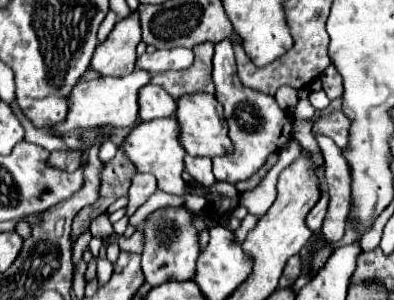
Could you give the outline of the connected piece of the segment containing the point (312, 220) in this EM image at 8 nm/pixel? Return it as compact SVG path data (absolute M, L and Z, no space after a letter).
M323 168L317 171L319 179L319 190L321 190L321 198L317 200L317 204L311 208L309 216L307 216L307 226L313 230L313 232L321 232L321 226L323 226L323 220L327 216L327 206L329 206L329 196L327 196L327 190L325 190L324 172Z

